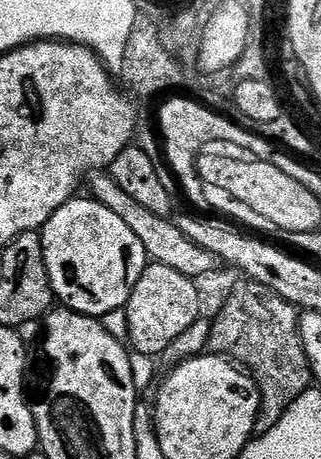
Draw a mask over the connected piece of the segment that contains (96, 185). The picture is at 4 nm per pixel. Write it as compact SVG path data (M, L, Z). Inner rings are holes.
M96 173L90 176L90 183L90 198L105 205L105 209L110 209L112 213L117 213L117 217L121 217L121 221L129 225L129 230L140 239L141 245L145 245L148 260L169 265L169 269L177 269L177 273L185 273L185 277L194 280L201 277L201 273L209 273L220 266L219 259L213 257L213 253L201 249L201 245L189 241L189 237L181 233L178 222L162 219L154 213L149 213L140 202L133 201L133 198L129 197L108 173Z

